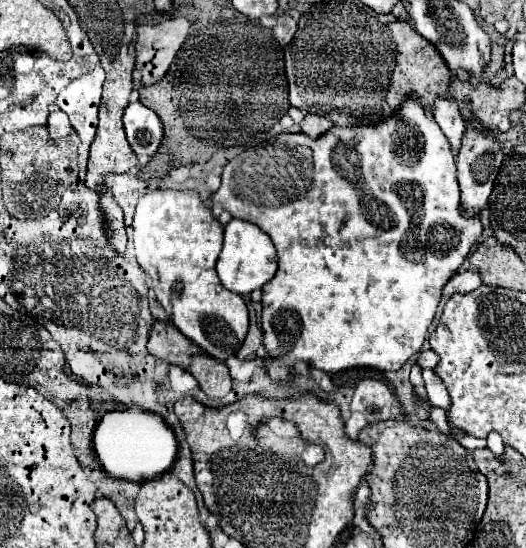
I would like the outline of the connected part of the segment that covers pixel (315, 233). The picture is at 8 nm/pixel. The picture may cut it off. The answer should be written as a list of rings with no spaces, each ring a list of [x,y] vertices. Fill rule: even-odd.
[[[410,97],[410,101],[406,101],[406,105],[402,105],[402,113],[398,113],[398,117],[390,117],[388,121],[382,121],[378,125],[352,125],[352,127],[334,127],[330,129],[330,133],[326,133],[326,137],[320,137],[318,141],[312,141],[310,137],[306,137],[304,133],[282,133],[274,139],[270,139],[268,143],[264,143],[262,147],[256,147],[256,149],[248,149],[244,153],[240,153],[238,157],[234,157],[222,171],[222,185],[216,193],[212,193],[212,203],[220,203],[226,211],[230,211],[232,217],[236,219],[246,219],[254,225],[258,225],[274,243],[276,247],[276,257],[278,257],[278,269],[276,269],[276,275],[272,277],[270,283],[266,283],[262,287],[262,331],[264,331],[264,357],[268,359],[266,363],[266,375],[272,379],[272,383],[276,385],[288,385],[292,381],[292,371],[294,371],[294,365],[296,361],[302,361],[314,369],[320,369],[324,373],[340,373],[340,371],[346,371],[346,369],[354,369],[354,367],[372,367],[372,369],[378,369],[378,371],[398,371],[412,355],[416,355],[426,339],[426,331],[434,319],[434,313],[438,309],[438,303],[440,303],[440,297],[442,297],[442,287],[448,283],[448,279],[458,271],[458,267],[464,263],[464,259],[468,257],[470,249],[476,245],[476,239],[482,235],[482,223],[478,217],[474,217],[474,221],[466,221],[460,217],[458,213],[458,201],[460,201],[460,187],[458,187],[458,179],[456,179],[456,169],[454,169],[454,159],[452,159],[452,153],[450,153],[450,145],[446,141],[446,135],[438,129],[438,123],[434,121],[434,117],[426,117],[426,111],[422,109],[422,105],[418,105],[418,101],[414,101],[414,97]],[[368,193],[378,199],[378,201],[368,201]]]

